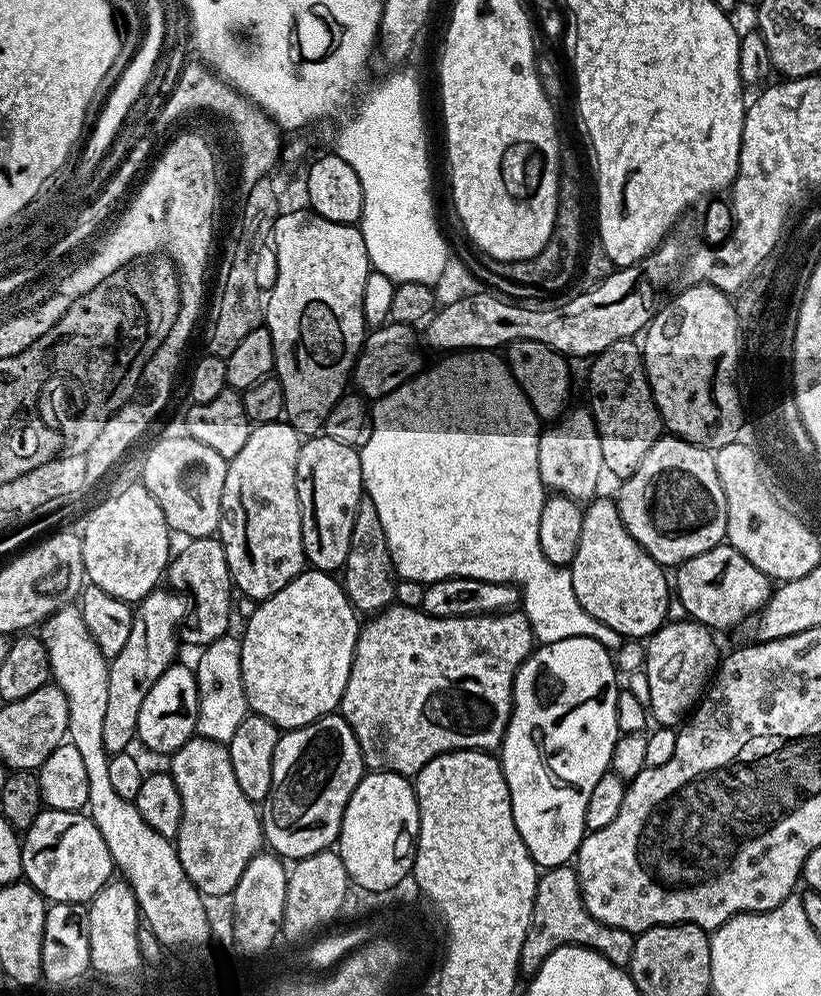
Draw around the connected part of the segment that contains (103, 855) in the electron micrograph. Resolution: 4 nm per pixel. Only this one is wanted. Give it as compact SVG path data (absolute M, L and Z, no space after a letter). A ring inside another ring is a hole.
M48 808L41 810L38 818L23 833L22 843L22 870L24 871L23 879L34 890L38 890L45 901L56 903L80 903L87 905L107 886L108 881L113 879L114 865L110 850L106 850L106 842L102 834L98 834L98 826L94 826L92 817L83 811L67 812L66 810L54 810Z

